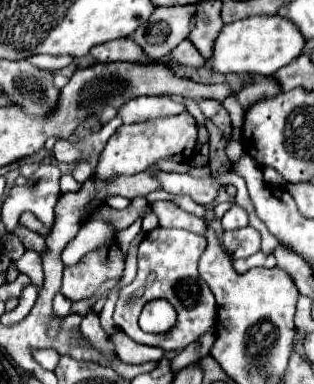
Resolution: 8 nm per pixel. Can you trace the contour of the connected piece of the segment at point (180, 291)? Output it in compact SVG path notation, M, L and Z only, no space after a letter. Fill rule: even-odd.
M157 226L155 230L148 232L138 249L137 276L131 284L122 287L119 291L119 300L117 300L115 314L113 314L115 326L121 328L131 340L135 340L139 344L159 346L163 350L183 350L193 340L197 340L203 332L207 332L215 324L217 306L215 306L213 292L209 290L209 286L201 280L201 276L197 272L197 260L199 260L201 252L205 250L205 246L207 246L207 240L203 236L197 236L187 230L177 230L177 228L167 230L167 228ZM149 272L155 272L155 276L157 276L155 284L149 286L149 300L163 298L169 304L173 304L177 310L177 324L169 332L163 332L163 334L147 334L139 328L137 318L139 318L141 306L145 304L143 298L129 302L133 292L145 284L145 278Z

